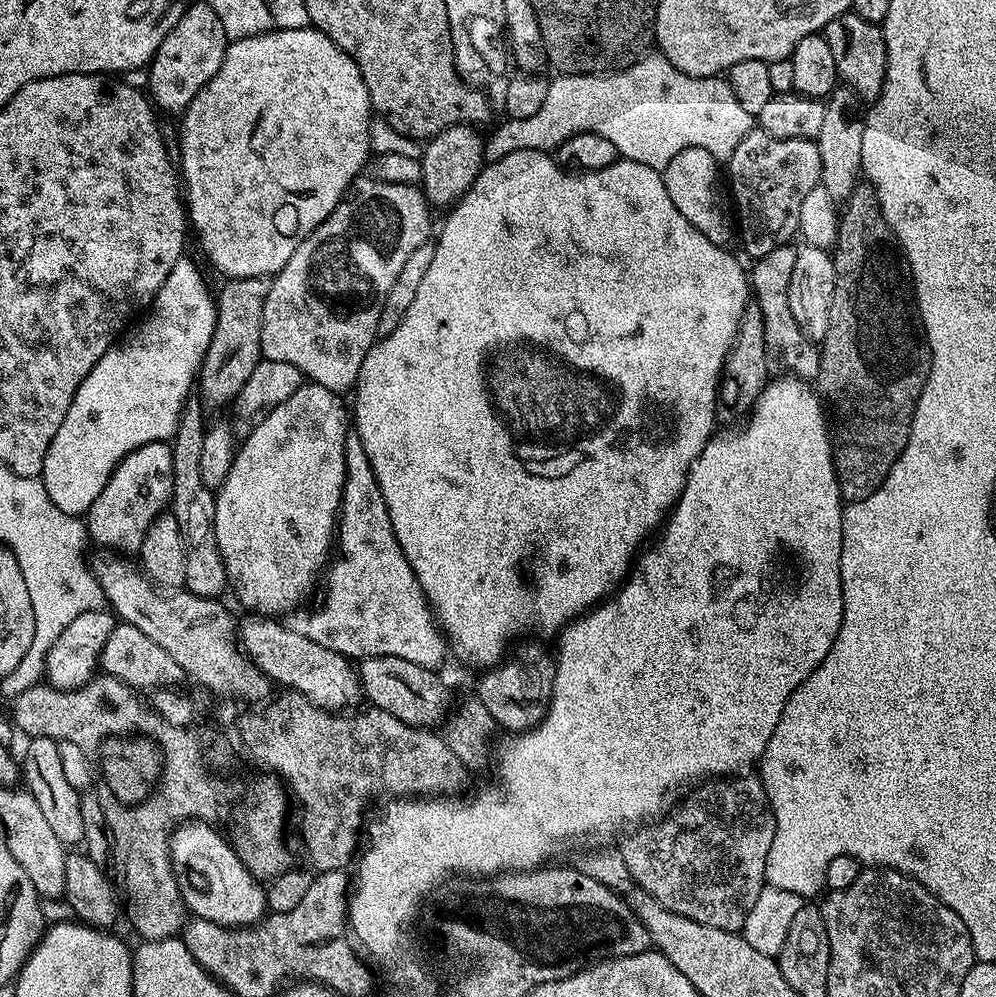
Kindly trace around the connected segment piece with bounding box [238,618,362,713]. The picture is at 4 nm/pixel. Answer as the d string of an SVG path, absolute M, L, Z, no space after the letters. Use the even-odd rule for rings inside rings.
M248 618L239 625L238 644L245 656L252 661L262 674L266 674L273 685L284 690L291 690L302 694L310 703L319 708L325 708L328 712L343 713L345 710L352 710L361 703L362 689L360 687L360 673L357 665L351 659L334 650L326 650L326 646L318 646L318 642L310 642L302 634L290 630L279 619L276 618Z

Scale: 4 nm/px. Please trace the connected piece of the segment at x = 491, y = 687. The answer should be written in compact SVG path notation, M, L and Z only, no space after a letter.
M528 642L517 643L515 647L511 649L510 655L507 658L501 660L495 668L487 669L487 671L481 675L484 677L477 682L476 692L474 692L475 699L480 700L482 706L486 706L493 725L500 727L501 724L506 730L505 733L508 734L519 734L536 728L543 722L544 716L548 712L548 704L552 701L552 678L556 674L553 657L550 655L550 652L548 656L547 650L540 644L524 643Z

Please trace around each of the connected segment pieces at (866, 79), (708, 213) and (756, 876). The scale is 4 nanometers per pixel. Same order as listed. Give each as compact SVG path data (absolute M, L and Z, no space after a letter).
M844 12L834 18L822 29L822 35L834 57L836 75L847 87L853 88L861 101L877 100L886 78L888 51L884 41L884 29L881 25L866 22L856 12Z
M687 148L674 154L674 158L670 158L670 162L662 169L662 175L666 194L670 194L674 206L678 206L690 226L706 234L706 238L710 238L710 242L715 244L728 246L731 245L731 240L733 243L734 216L730 211L725 185L722 183L721 165L710 154L710 150Z
M740 774L735 778L720 778L715 782L701 783L695 790L689 791L675 805L674 811L663 822L656 822L651 826L644 826L639 830L633 831L636 833L625 842L622 855L632 875L633 885L639 891L653 896L659 904L666 906L666 910L670 910L674 914L682 914L694 922L702 922L702 926L714 926L718 930L726 930L727 932L740 932L746 922L746 914L750 914L750 909L754 906L754 902L758 902L758 894L766 886L764 878L766 854L770 854L770 842L774 842L775 829L776 819L772 813L772 808L768 804L768 795L759 775Z

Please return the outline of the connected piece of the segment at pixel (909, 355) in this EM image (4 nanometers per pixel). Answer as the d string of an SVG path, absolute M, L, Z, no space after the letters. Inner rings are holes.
M867 182L857 184L852 197L843 201L840 229L832 252L834 298L830 302L830 326L826 326L826 334L819 345L820 369L814 381L823 403L830 409L832 461L840 498L848 504L870 498L902 454L932 365L922 313L916 309L914 276L908 271L907 259L880 207L872 185Z

